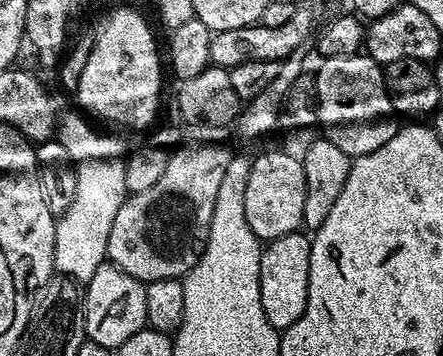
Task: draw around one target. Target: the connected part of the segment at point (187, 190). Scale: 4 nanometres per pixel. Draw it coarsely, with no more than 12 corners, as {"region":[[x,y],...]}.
{"region":[[175,148],[112,219],[109,264],[185,278],[232,153]]}

